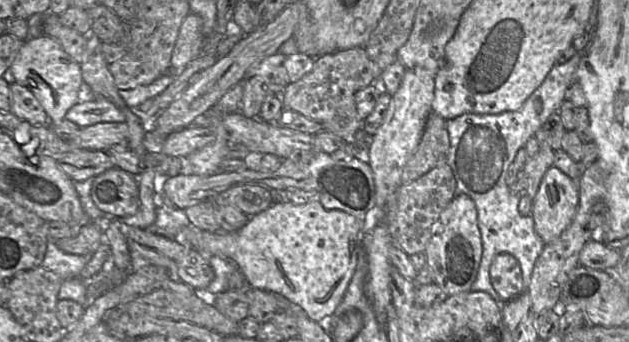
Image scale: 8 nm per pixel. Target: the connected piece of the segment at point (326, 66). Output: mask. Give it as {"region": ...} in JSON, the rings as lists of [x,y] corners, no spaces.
{"region":[[[353,47],[353,48],[349,48],[349,49],[339,50],[334,53],[331,53],[331,54],[326,54],[323,56],[316,57],[313,68],[308,73],[306,73],[302,78],[300,78],[298,81],[289,83],[282,91],[280,98],[282,100],[283,106],[289,107],[289,108],[295,110],[296,112],[319,122],[322,125],[323,130],[330,131],[330,132],[340,136],[341,138],[343,138],[345,140],[345,142],[353,143],[354,135],[356,134],[356,132],[359,129],[363,128],[363,121],[364,121],[359,117],[357,110],[356,110],[356,104],[355,104],[355,100],[354,100],[355,93],[357,91],[359,91],[360,89],[365,88],[365,87],[369,86],[370,84],[374,83],[375,80],[380,80],[380,79],[374,79],[373,63],[371,62],[370,58],[368,57],[366,50],[364,49],[364,47]]]}

